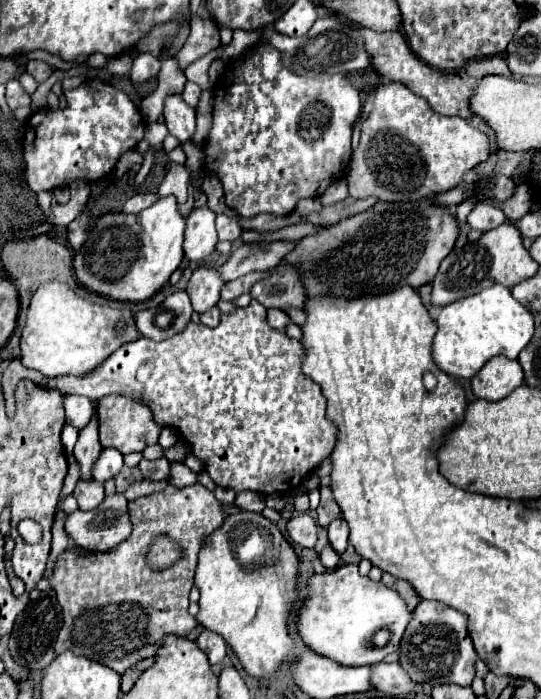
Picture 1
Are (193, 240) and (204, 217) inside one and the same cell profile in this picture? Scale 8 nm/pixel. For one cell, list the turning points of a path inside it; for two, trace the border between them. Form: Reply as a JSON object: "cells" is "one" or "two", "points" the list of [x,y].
{"cells":"one","points":[[196,233]]}

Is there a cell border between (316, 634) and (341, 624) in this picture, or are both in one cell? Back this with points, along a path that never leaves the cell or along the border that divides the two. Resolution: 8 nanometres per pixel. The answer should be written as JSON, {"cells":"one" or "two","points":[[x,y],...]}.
{"cells":"one","points":[[329,633]]}

